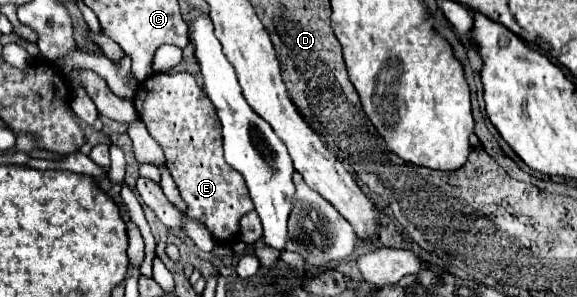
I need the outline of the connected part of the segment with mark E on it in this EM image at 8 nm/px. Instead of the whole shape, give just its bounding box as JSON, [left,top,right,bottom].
[134,72,254,244]

